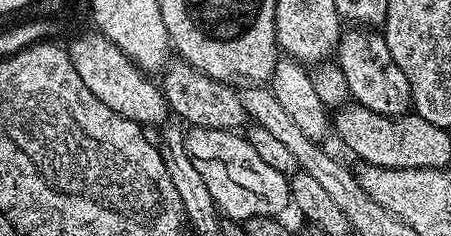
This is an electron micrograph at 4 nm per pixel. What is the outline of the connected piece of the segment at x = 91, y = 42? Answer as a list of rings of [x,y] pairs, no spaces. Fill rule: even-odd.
[[[99,31],[91,32],[74,38],[72,45],[67,46],[68,57],[74,63],[74,71],[78,71],[78,76],[82,78],[82,83],[86,83],[90,95],[94,95],[102,103],[106,103],[110,111],[130,119],[135,125],[159,126],[164,121],[163,117],[170,113],[163,88],[157,82],[155,85],[152,82],[155,80],[143,69],[139,69],[131,57],[126,56],[118,46],[110,43],[110,39],[106,39]]]

